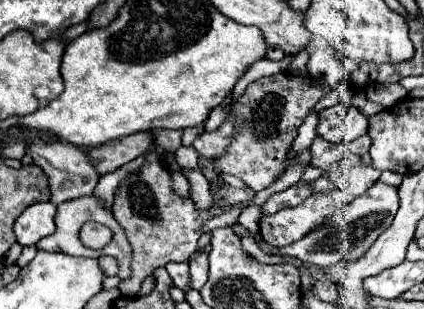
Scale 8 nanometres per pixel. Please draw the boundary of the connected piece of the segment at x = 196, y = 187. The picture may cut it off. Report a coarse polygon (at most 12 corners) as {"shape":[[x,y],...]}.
{"shape":[[200,167],[182,169],[198,209],[212,205],[210,183]]}

